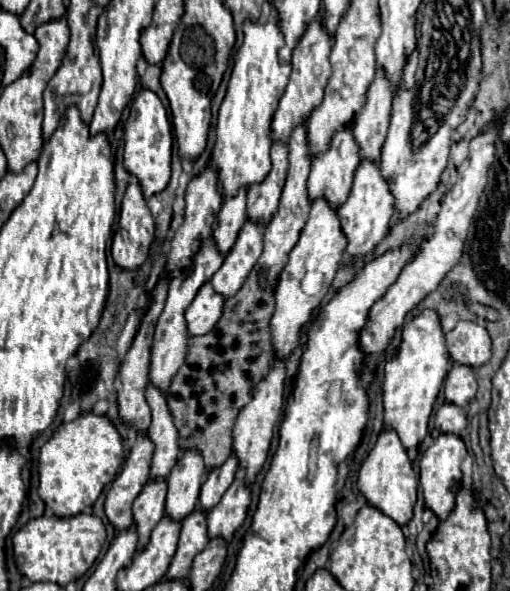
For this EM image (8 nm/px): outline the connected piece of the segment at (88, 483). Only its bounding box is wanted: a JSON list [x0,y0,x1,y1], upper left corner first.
[39,412,125,516]

